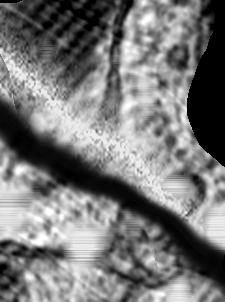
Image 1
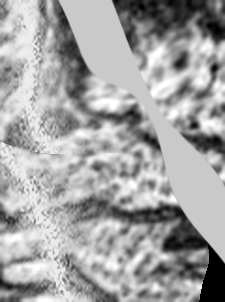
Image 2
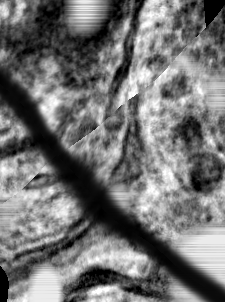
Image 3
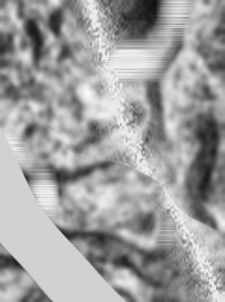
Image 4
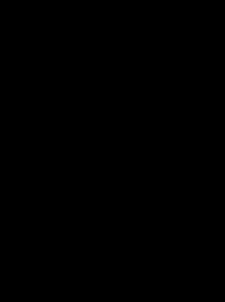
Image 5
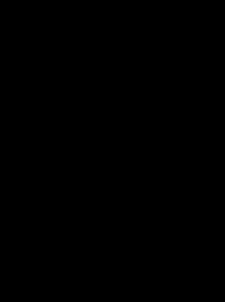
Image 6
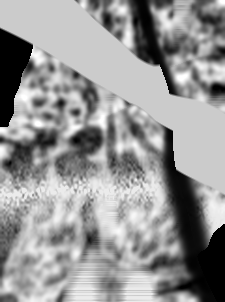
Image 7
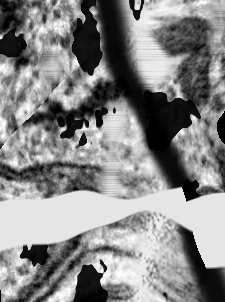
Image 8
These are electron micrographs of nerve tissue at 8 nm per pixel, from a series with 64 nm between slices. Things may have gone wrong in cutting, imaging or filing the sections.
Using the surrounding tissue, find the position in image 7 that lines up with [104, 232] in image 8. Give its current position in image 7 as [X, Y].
[174, 297]

